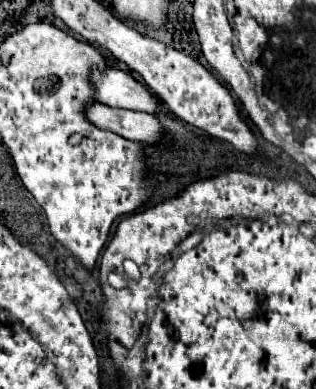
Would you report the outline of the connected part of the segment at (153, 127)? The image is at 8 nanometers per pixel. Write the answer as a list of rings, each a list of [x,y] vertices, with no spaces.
[[[88,103],[84,111],[86,119],[96,125],[98,129],[112,131],[120,137],[126,137],[130,141],[158,141],[162,127],[158,119],[150,113],[140,113],[140,111],[130,111],[130,109],[116,109],[108,107],[104,103]]]

